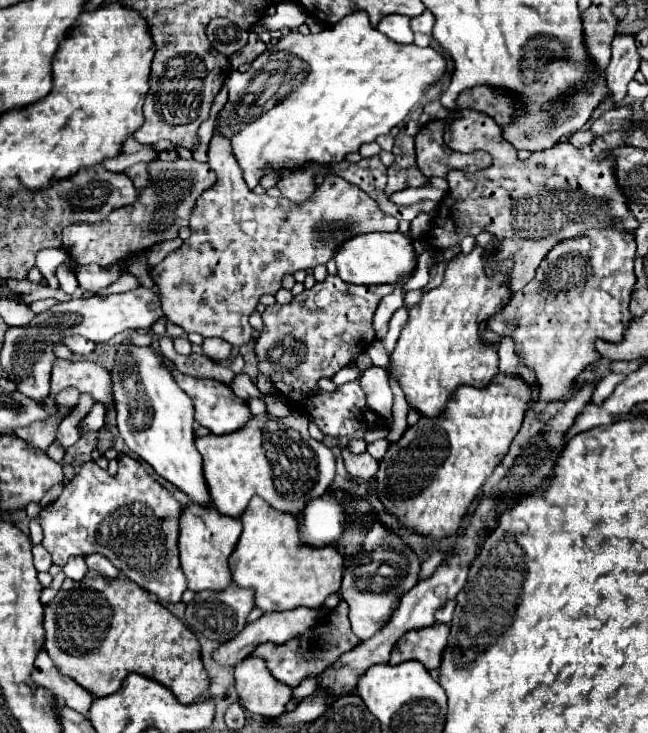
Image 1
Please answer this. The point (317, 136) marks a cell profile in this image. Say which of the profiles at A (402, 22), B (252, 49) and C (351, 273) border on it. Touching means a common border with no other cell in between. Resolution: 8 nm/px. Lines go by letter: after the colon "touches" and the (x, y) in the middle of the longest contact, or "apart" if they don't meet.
A: touches (391, 38)
B: touches (258, 55)
C: apart

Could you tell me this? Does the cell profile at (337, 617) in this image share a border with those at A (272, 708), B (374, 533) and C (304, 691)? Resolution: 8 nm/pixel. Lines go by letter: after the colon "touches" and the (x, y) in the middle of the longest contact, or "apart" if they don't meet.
A: touches (270, 671)
B: touches (349, 621)
C: touches (306, 677)

